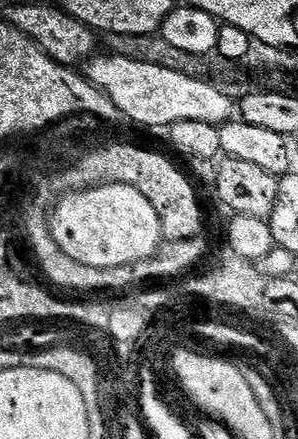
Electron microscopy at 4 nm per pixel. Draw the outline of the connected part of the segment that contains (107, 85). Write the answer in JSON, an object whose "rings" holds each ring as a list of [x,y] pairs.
{"rings":[[[94,56],[84,66],[83,73],[94,87],[102,89],[109,96],[122,118],[130,117],[137,125],[164,130],[183,120],[198,120],[199,123],[220,127],[234,116],[235,101],[223,90],[216,89],[218,86],[212,80],[188,78],[164,67],[121,56],[106,56]]]}

